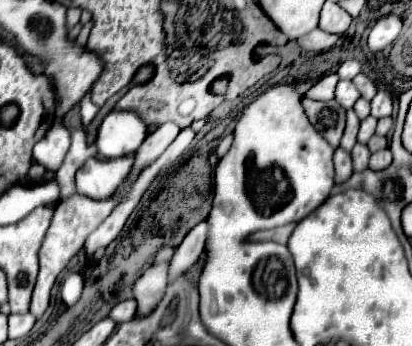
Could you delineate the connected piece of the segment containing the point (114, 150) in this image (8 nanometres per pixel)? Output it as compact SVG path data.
M110 112L96 136L98 156L118 158L128 156L138 150L146 138L146 124L136 116L136 112Z

